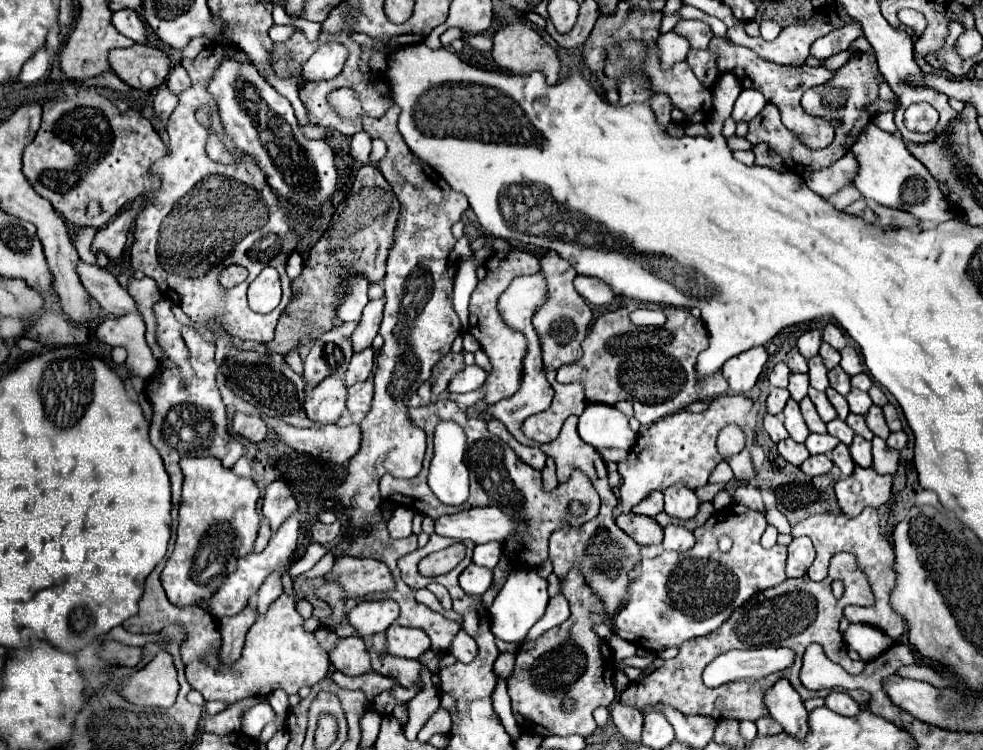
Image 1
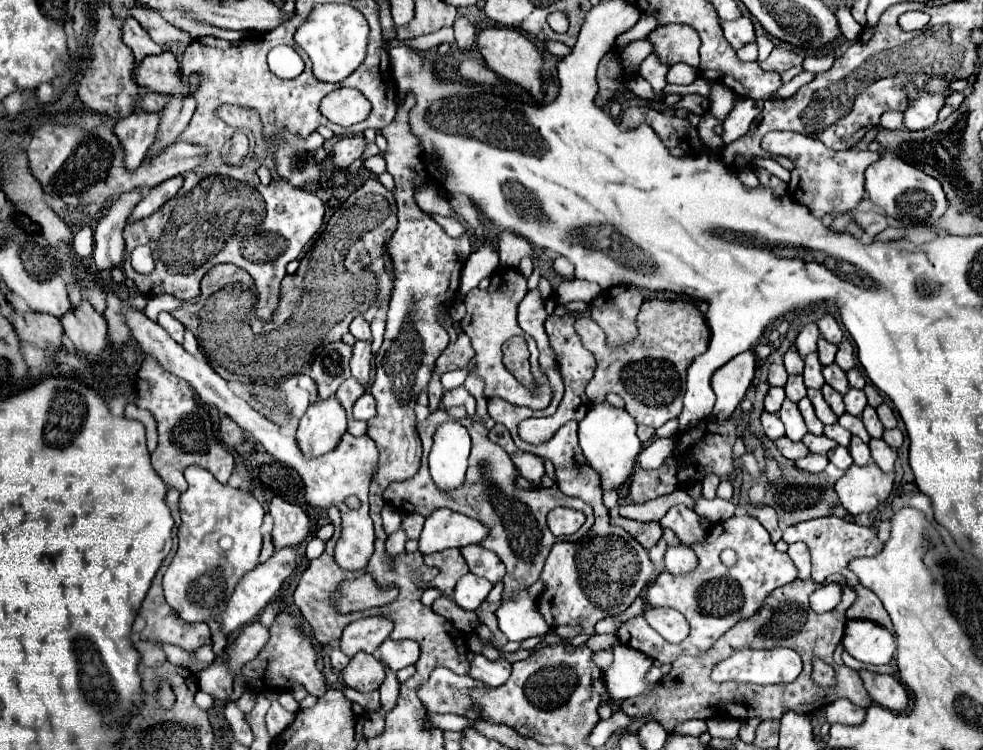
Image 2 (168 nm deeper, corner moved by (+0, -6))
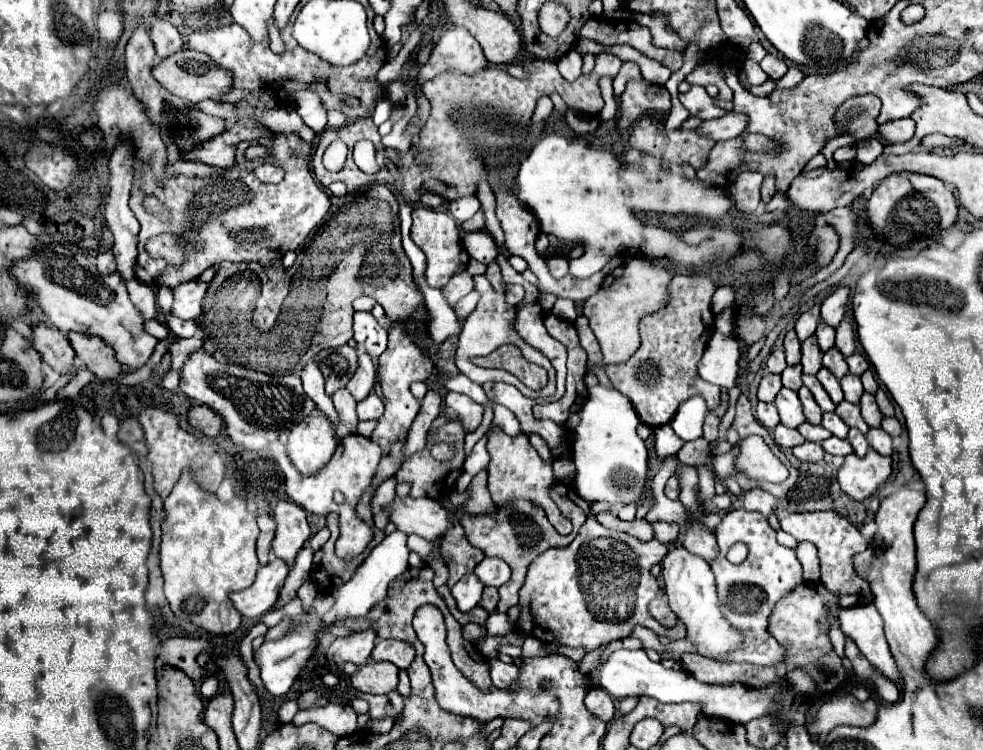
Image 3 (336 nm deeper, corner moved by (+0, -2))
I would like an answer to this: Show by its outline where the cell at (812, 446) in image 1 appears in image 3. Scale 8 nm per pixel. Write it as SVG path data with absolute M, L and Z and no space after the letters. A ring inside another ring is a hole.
M810 422L800 424L800 426L798 426L798 432L800 432L806 440L810 440L810 442L818 442L818 444L820 444L822 440L826 440L826 438L832 436L826 428L822 428L822 426L814 426L814 424L810 424Z

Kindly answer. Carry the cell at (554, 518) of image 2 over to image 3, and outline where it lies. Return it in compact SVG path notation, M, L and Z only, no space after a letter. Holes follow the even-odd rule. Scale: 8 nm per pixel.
M492 426L488 430L486 438L488 438L486 450L490 454L488 488L490 488L490 494L492 494L494 502L500 508L506 508L506 506L510 506L512 500L528 500L528 502L536 504L538 508L542 508L546 512L546 518L558 530L558 534L570 534L572 532L570 520L560 514L558 506L550 498L550 488L554 484L552 464L544 462L540 458L540 454L528 442L528 436L524 436L524 434L522 436L508 436L498 426Z

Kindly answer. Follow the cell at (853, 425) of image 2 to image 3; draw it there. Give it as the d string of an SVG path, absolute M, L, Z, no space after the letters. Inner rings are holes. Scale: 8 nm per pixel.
M842 400L842 402L836 406L836 414L838 414L848 426L858 428L862 434L868 432L868 426L866 426L866 422L864 422L862 416L860 416L860 406L858 406L858 404L852 404L852 402Z

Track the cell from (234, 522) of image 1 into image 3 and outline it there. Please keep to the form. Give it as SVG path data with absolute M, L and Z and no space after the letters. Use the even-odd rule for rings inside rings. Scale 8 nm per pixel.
M184 472L180 482L174 486L170 496L164 500L164 522L162 522L162 544L160 544L160 568L164 576L164 594L172 612L192 622L196 628L208 634L230 634L240 626L240 614L230 602L230 594L248 588L254 582L258 570L256 558L256 538L258 526L256 516L248 512L246 500L234 498L228 504L222 504L214 494L200 490L198 482Z

